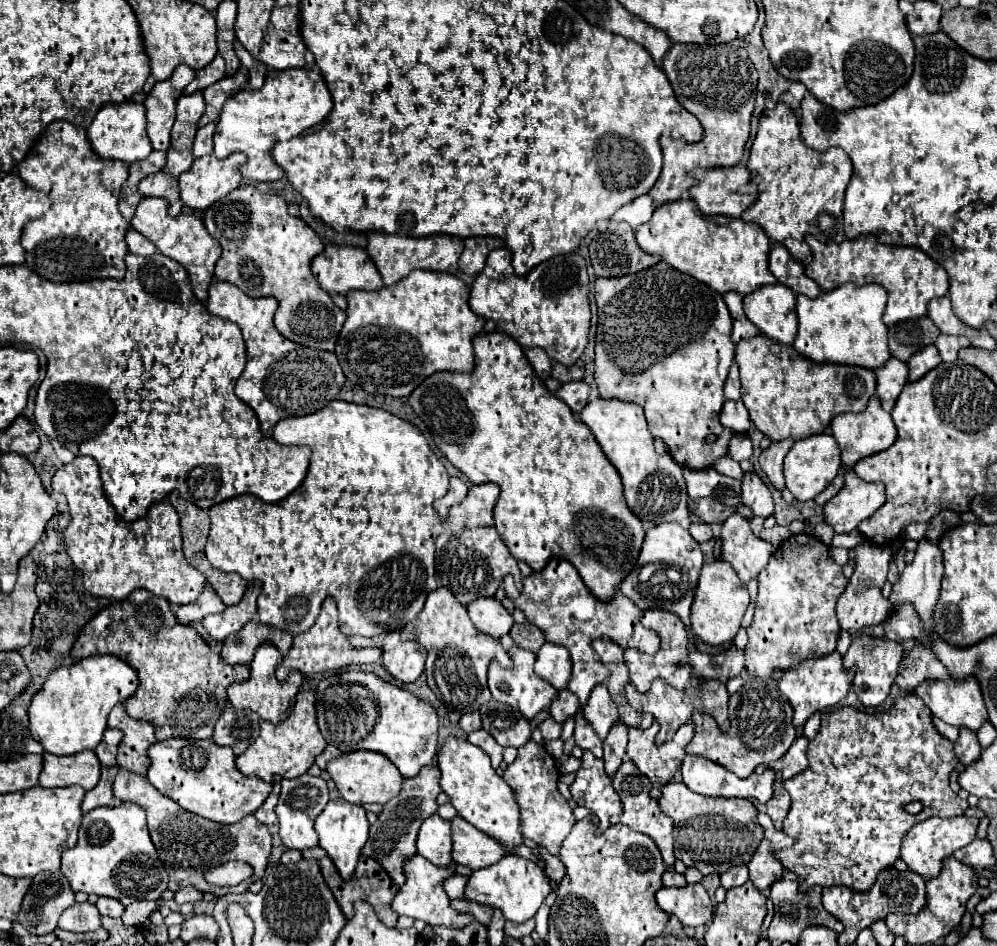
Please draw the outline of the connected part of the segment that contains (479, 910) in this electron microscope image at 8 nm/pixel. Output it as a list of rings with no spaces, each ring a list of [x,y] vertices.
[[[460,901],[460,909],[464,913],[470,913],[478,923],[482,925],[488,925],[490,919],[492,919],[492,907],[480,907],[478,903],[468,903],[468,901]]]

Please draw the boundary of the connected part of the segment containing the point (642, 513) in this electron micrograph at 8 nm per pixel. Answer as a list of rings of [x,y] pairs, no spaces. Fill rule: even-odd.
[[[598,397],[582,409],[580,419],[594,433],[606,457],[618,469],[624,483],[624,497],[632,513],[638,519],[642,519],[644,525],[676,521],[684,529],[688,529],[690,527],[690,517],[686,507],[688,493],[684,487],[682,467],[670,455],[664,455],[664,457],[656,455],[654,437],[648,431],[644,409],[636,403]],[[660,511],[662,511],[662,517],[660,517]]]

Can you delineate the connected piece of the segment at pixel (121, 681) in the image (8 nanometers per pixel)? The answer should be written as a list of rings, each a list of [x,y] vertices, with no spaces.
[[[112,655],[86,657],[70,667],[58,667],[50,673],[28,707],[32,737],[54,755],[74,755],[84,749],[96,749],[112,707],[134,695],[136,687],[136,671]]]

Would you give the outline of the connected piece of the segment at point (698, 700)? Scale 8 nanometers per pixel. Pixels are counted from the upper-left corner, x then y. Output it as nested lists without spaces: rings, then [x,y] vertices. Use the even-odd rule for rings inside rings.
[[[654,679],[654,681],[652,681],[652,687],[650,687],[646,693],[636,691],[636,687],[632,687],[632,685],[628,683],[628,687],[626,687],[626,697],[628,697],[628,703],[630,703],[634,709],[650,711],[650,713],[654,715],[654,719],[658,721],[660,731],[658,731],[658,735],[656,735],[656,739],[654,739],[656,745],[662,745],[662,743],[666,743],[668,739],[672,739],[672,735],[678,731],[678,727],[690,721],[692,711],[700,711],[700,713],[712,715],[722,731],[728,731],[728,727],[730,727],[730,721],[728,721],[728,691],[726,691],[726,685],[720,683],[720,681],[706,681],[706,683],[702,685],[702,689],[698,689],[698,691],[696,691],[696,689],[678,691],[678,689],[670,687],[668,683],[664,683],[662,679]]]

